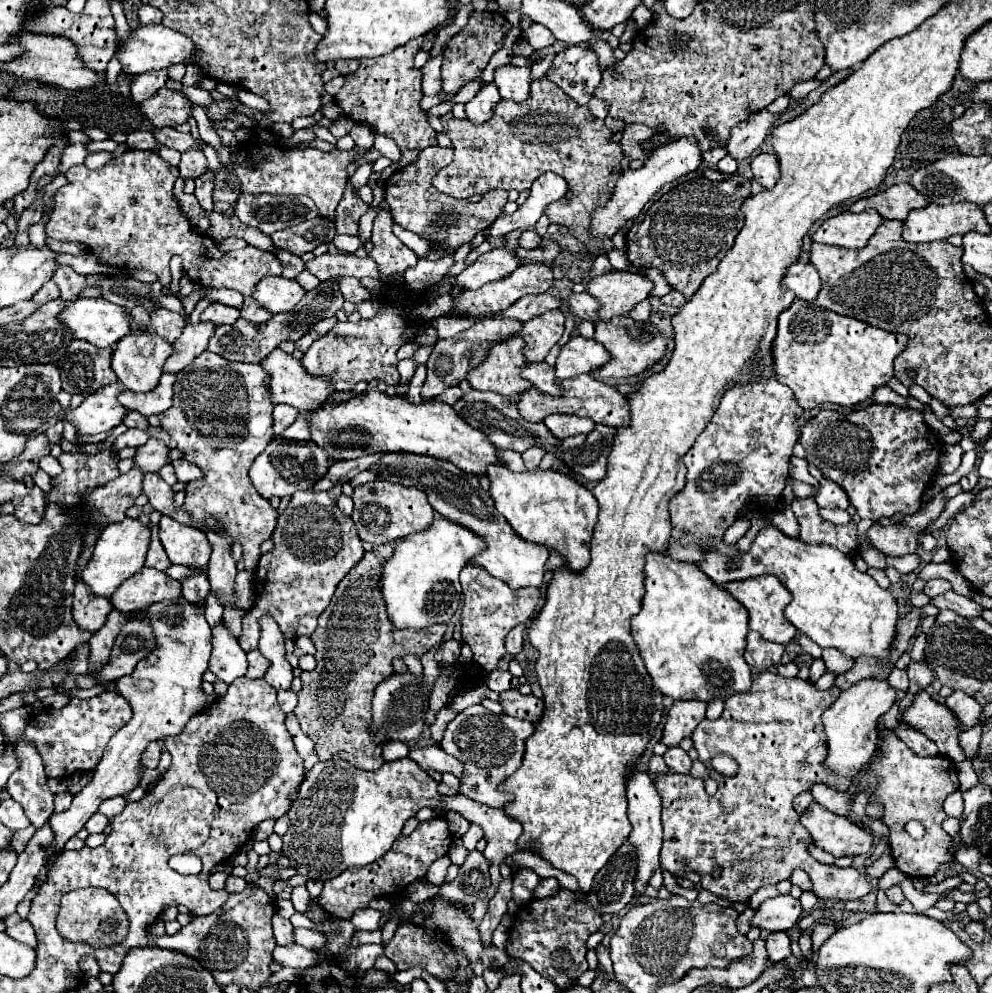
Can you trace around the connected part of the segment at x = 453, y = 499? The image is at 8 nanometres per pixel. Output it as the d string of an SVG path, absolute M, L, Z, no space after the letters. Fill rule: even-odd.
M409 452L387 454L383 458L383 464L377 464L377 470L383 480L399 482L403 486L415 486L415 488L427 492L431 506L439 514L443 514L447 520L463 524L469 530L481 534L487 542L487 550L481 552L477 558L473 558L471 564L483 566L491 576L507 582L511 588L525 588L525 586L539 588L543 584L545 562L549 556L547 546L541 546L535 542L525 542L521 536L517 536L515 530L505 520L505 516L497 514L491 496L479 486L477 476L457 470L457 466L453 466L451 462L445 462L439 458L429 458L429 456L419 458Z

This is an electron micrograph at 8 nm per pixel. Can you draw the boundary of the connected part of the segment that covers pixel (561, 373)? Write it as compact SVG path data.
M571 336L569 342L561 346L555 362L555 374L557 378L573 378L603 366L607 360L609 352L605 352L605 346L583 336Z

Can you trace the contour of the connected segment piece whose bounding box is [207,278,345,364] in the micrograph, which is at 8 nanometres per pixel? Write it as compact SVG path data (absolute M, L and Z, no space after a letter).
M329 278L325 282L321 282L317 288L309 290L305 294L305 298L301 298L301 302L283 314L273 314L269 322L265 324L249 324L247 320L239 318L233 326L217 326L207 350L215 352L227 360L237 360L237 362L261 362L273 348L277 348L283 340L299 340L309 326L317 324L323 318L331 318L337 314L337 310L343 308L343 294L337 290L337 278Z

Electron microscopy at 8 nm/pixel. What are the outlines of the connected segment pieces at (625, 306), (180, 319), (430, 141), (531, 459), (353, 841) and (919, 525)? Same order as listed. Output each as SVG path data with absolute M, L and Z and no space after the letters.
M607 272L587 284L587 292L599 300L599 320L611 320L617 314L629 314L633 306L649 296L653 282L641 274Z
M157 308L149 314L149 324L145 328L139 328L135 318L131 316L131 312L127 312L129 322L131 322L131 330L133 332L147 332L147 334L157 334L161 338L165 338L167 342L173 342L181 336L181 330L185 326L185 316L179 312L171 312L167 308Z
M417 38L385 56L361 58L357 72L345 76L345 86L335 96L335 102L349 118L353 118L355 122L369 124L379 134L393 138L401 150L425 150L437 144L437 132L429 126L427 118L419 108L419 100L423 96L421 70L413 68L413 58L421 44L423 40Z
M531 446L531 448L527 448L521 456L523 456L525 466L531 470L531 468L537 468L537 466L539 466L539 462L541 462L543 456L545 456L545 450L543 450L541 446Z
M343 758L317 762L305 776L297 800L289 810L289 830L283 836L283 854L289 858L291 868L309 880L327 882L351 866L367 866L379 860L401 834L407 818L415 816L423 806L437 806L455 810L467 820L479 824L487 838L485 858L491 862L491 882L498 887L502 876L499 866L505 856L517 852L517 838L521 836L519 822L511 820L503 810L481 806L463 794L445 798L437 794L435 782L411 758L385 762L379 770L361 770Z
M943 490L931 498L931 502L925 506L925 512L917 512L913 516L905 516L903 524L891 524L891 526L879 526L873 524L867 532L869 542L883 554L889 556L905 556L905 554L913 554L919 542L919 532L933 522L935 518L939 518L939 514L943 512L947 500Z

